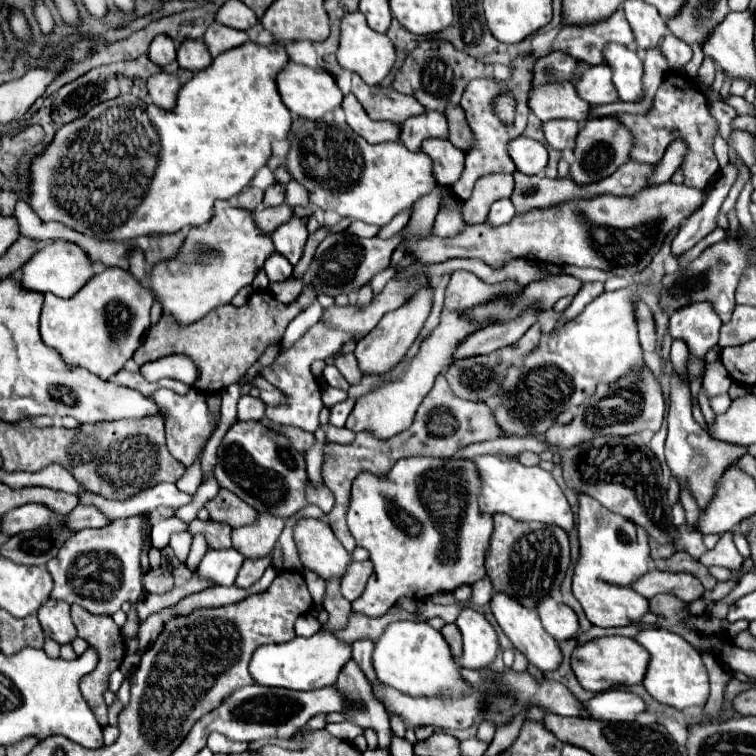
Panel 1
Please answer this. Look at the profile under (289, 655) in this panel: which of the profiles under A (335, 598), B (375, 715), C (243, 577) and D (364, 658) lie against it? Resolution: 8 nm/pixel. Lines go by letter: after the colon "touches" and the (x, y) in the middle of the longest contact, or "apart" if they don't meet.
A: touches (327, 632)
B: touches (341, 670)
C: apart
D: touches (351, 651)

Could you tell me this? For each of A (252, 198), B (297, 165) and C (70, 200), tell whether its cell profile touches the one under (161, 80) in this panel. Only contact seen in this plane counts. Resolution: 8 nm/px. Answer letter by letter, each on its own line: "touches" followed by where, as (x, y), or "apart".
A: apart
B: apart
C: touches (175, 100)

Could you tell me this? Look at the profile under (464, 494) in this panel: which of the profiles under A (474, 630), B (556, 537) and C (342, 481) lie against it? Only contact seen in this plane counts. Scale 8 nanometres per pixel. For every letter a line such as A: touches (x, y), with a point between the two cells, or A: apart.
A: apart
B: touches (489, 546)
C: touches (381, 474)

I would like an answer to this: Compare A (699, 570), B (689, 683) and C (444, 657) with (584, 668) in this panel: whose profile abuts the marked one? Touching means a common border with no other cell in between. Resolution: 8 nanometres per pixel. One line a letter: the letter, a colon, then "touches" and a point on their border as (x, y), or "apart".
A: apart
B: touches (648, 656)
C: apart

